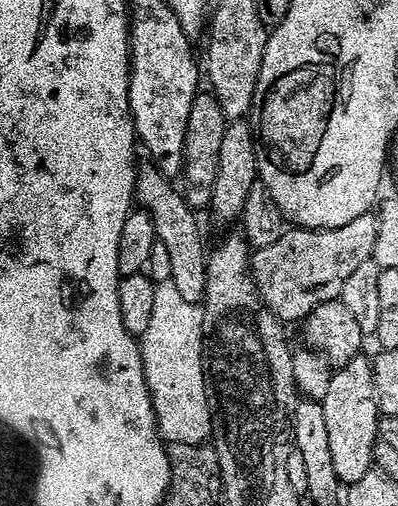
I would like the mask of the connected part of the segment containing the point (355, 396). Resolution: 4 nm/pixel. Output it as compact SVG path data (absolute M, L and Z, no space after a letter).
M360 356L338 367L332 373L322 403L333 472L337 472L343 484L361 480L365 472L373 469L375 441L381 417L379 401L375 399L375 368L372 359Z

